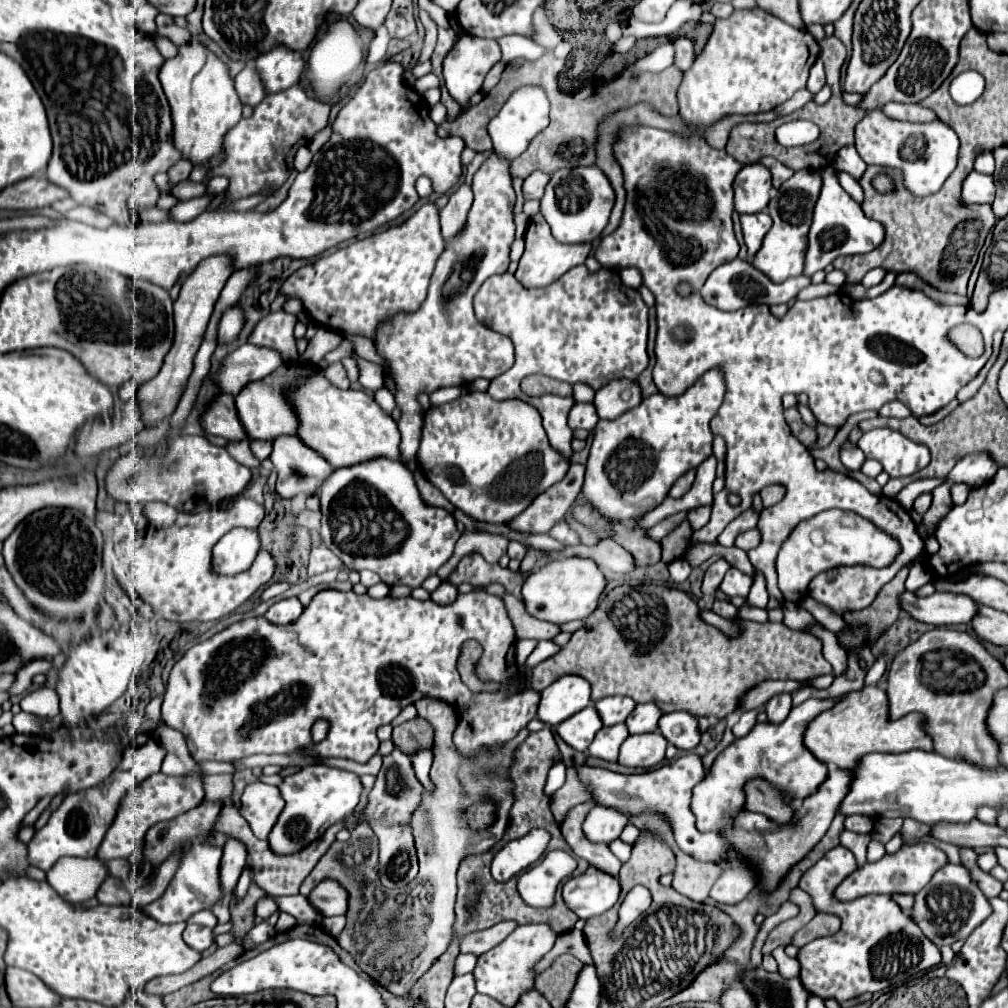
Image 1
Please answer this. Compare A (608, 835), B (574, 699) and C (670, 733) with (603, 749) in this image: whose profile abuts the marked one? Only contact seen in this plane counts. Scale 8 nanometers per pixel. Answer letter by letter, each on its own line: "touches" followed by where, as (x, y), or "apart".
A: apart
B: apart
C: apart

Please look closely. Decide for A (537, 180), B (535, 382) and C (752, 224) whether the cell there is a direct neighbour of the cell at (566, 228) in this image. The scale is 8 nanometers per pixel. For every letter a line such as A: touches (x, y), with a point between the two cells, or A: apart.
A: touches (545, 188)
B: apart
C: apart

